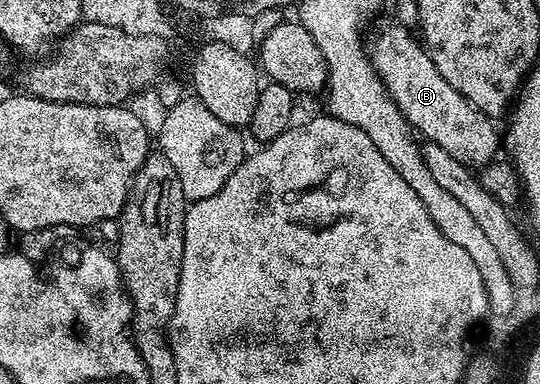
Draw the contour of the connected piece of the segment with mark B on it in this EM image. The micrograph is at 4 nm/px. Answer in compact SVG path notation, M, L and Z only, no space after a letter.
M390 23L378 33L374 49L369 50L370 61L380 75L384 87L392 95L396 107L419 138L436 143L436 147L448 151L452 159L471 167L481 167L495 160L498 153L498 129L495 118L489 117L480 107L468 103L432 63L423 42L414 37L409 28L401 23Z

